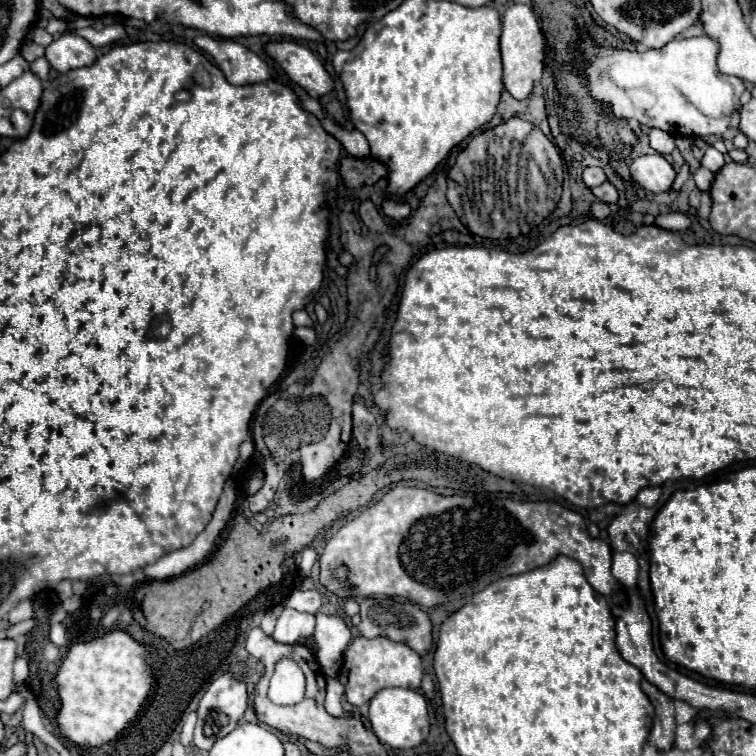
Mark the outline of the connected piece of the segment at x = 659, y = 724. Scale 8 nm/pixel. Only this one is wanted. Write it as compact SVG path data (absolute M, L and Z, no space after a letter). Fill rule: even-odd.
M646 679L642 681L642 691L648 695L650 703L656 709L654 727L650 731L648 743L654 745L658 751L668 751L674 745L674 731L676 731L676 719L674 719L674 701L672 697L664 695L660 689L656 689Z

